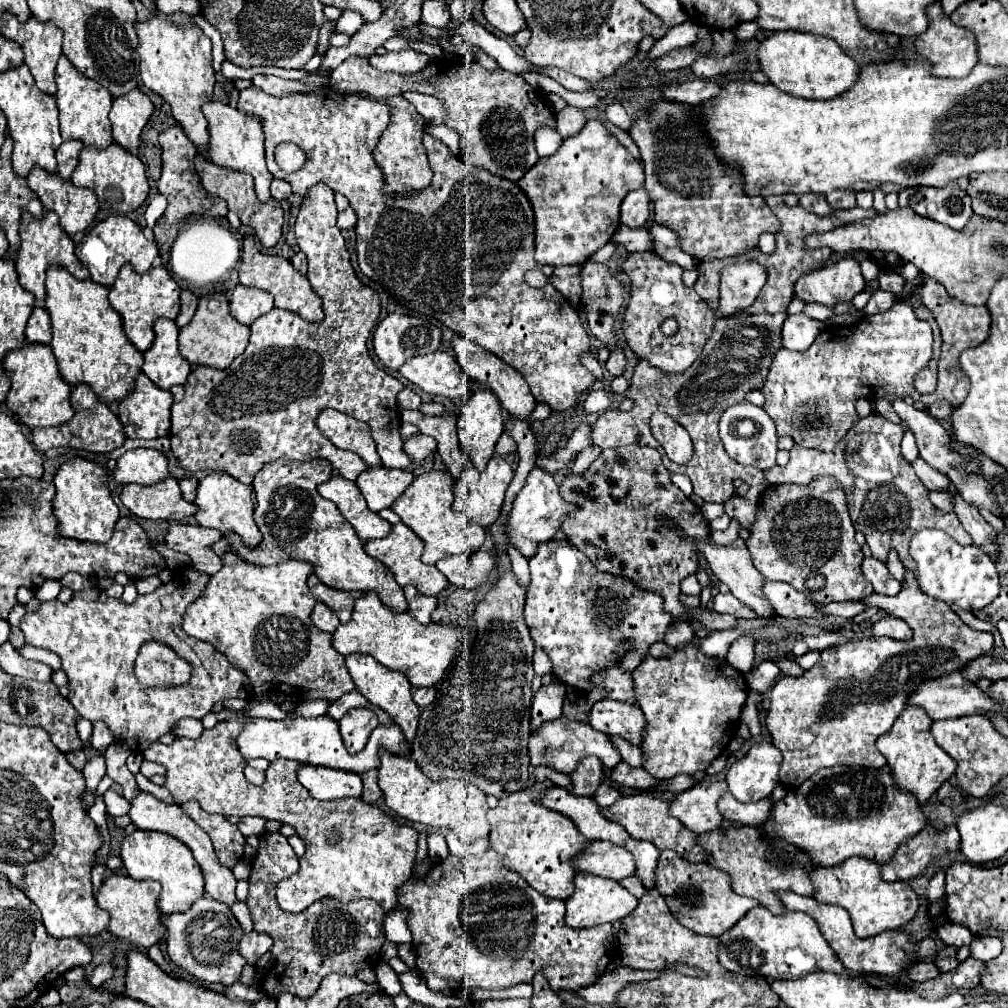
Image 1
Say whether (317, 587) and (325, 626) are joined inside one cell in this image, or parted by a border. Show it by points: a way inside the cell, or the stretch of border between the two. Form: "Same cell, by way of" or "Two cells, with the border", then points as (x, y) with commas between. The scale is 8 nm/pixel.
Two cells, with the border (317, 602), (321, 602), (322, 604), (328, 606), (330, 610), (333, 610), (341, 623)

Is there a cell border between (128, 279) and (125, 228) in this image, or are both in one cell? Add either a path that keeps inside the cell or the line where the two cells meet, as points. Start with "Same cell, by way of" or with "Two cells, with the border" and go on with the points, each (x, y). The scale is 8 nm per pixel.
Two cells, with the border (109, 287), (114, 285), (122, 266), (125, 266), (127, 263), (133, 265), (133, 269), (140, 274), (147, 272), (152, 267)

